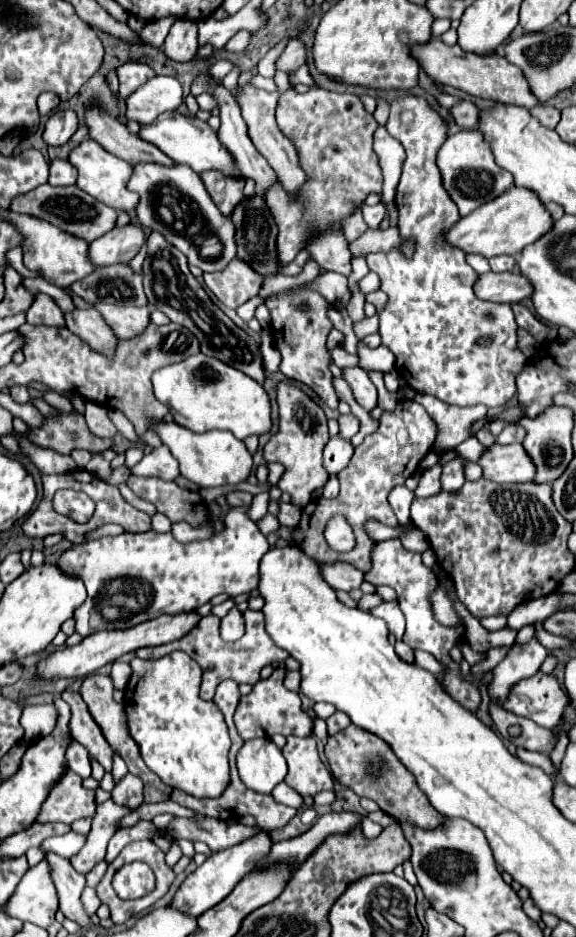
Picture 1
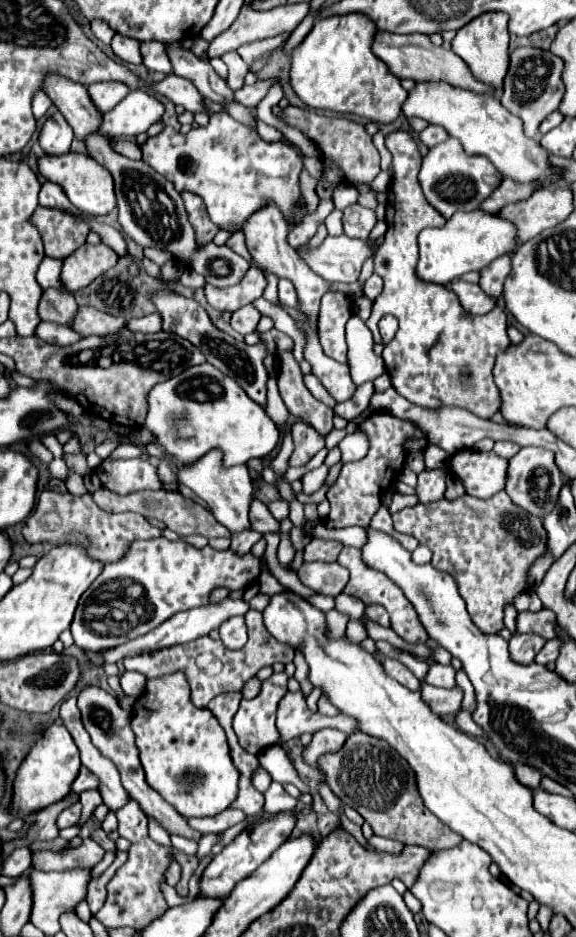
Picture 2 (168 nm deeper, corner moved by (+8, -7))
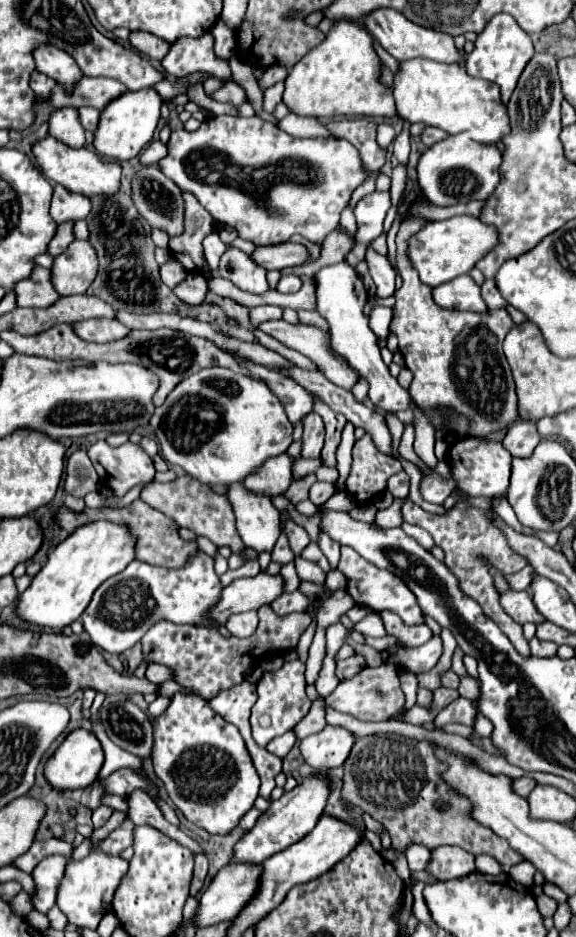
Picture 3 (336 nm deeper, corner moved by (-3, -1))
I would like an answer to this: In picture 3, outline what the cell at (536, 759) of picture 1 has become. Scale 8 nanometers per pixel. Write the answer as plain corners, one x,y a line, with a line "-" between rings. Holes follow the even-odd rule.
456,698
454,702
450,702
450,704
434,718
434,726
436,726
436,728
442,728
444,724
450,724
450,722
458,722
458,724
472,726
472,724
474,724
474,716
476,716
476,710
474,710
472,702
466,700
466,698

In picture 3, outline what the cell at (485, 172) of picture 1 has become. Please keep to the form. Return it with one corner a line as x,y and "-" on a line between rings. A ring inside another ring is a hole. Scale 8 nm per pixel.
468,134
448,136
428,148
418,162
418,184
426,198
436,206
466,204
470,200
486,200
500,182
502,154
494,144
478,144

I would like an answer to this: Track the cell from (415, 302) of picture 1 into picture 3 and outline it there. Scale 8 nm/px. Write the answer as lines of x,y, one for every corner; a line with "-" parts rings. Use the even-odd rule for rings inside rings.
412,218
404,222
396,234
398,256
396,266
402,276
402,288
396,290
396,306
394,320
390,330
396,332
406,366
414,374
410,384
410,396
422,410
434,408
450,408
456,414
468,418
472,436
488,436
492,432
506,430
510,424
518,420
518,402
514,392
514,380
506,356
502,352
502,342
508,330
512,328
512,320
508,312
488,310
484,314
476,312
458,312
458,310
442,310
432,300
432,288
422,284
416,270
406,262
406,240
414,234
414,230
422,228
426,222
422,218
-
450,316
476,316
468,322
460,334
450,340

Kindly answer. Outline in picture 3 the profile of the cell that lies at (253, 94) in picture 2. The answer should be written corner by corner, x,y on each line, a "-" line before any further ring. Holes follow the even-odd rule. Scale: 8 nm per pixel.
224,82
224,86
218,88
216,92
212,92
210,98
216,102
230,102
230,104
240,106
246,100
246,92
236,82

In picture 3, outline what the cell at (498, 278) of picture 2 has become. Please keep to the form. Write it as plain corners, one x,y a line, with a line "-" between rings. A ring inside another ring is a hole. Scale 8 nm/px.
486,280
482,284
482,300
486,302
488,310
498,310
506,306
506,300
502,300
502,296
498,294
498,288
494,286
494,280

